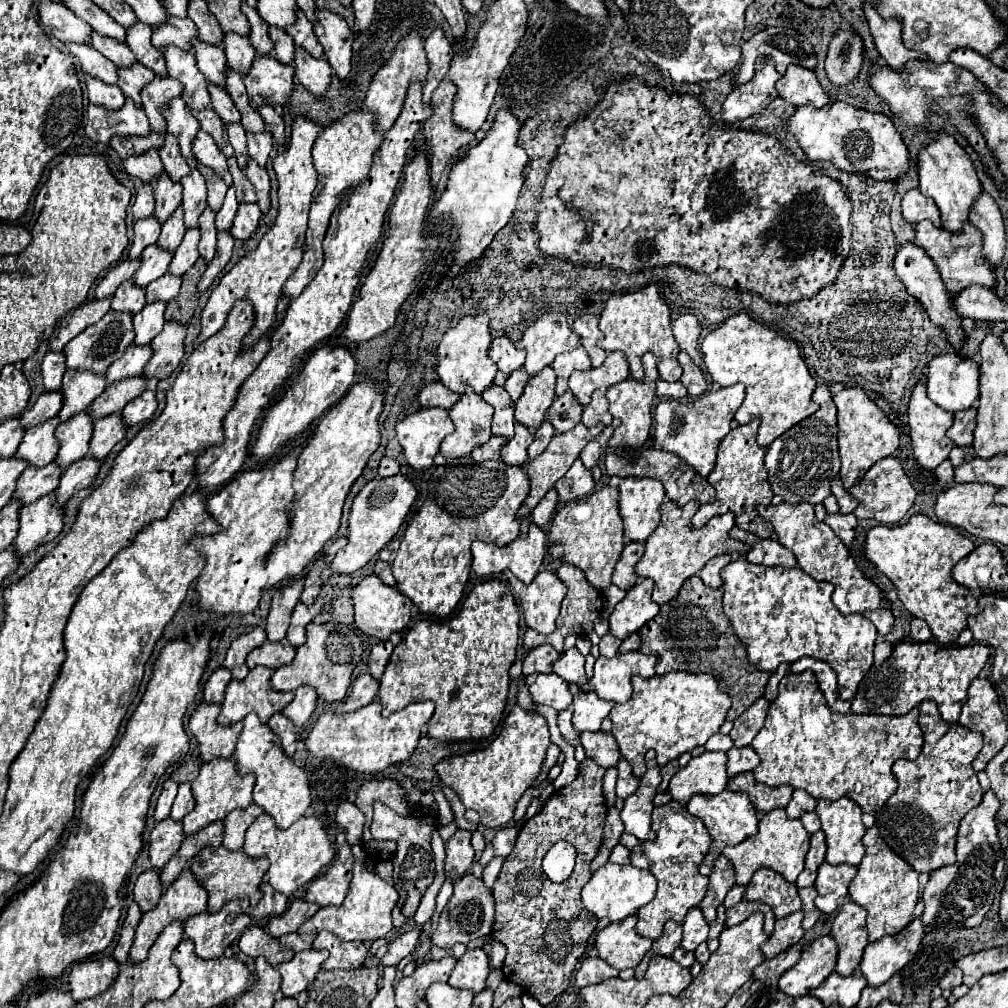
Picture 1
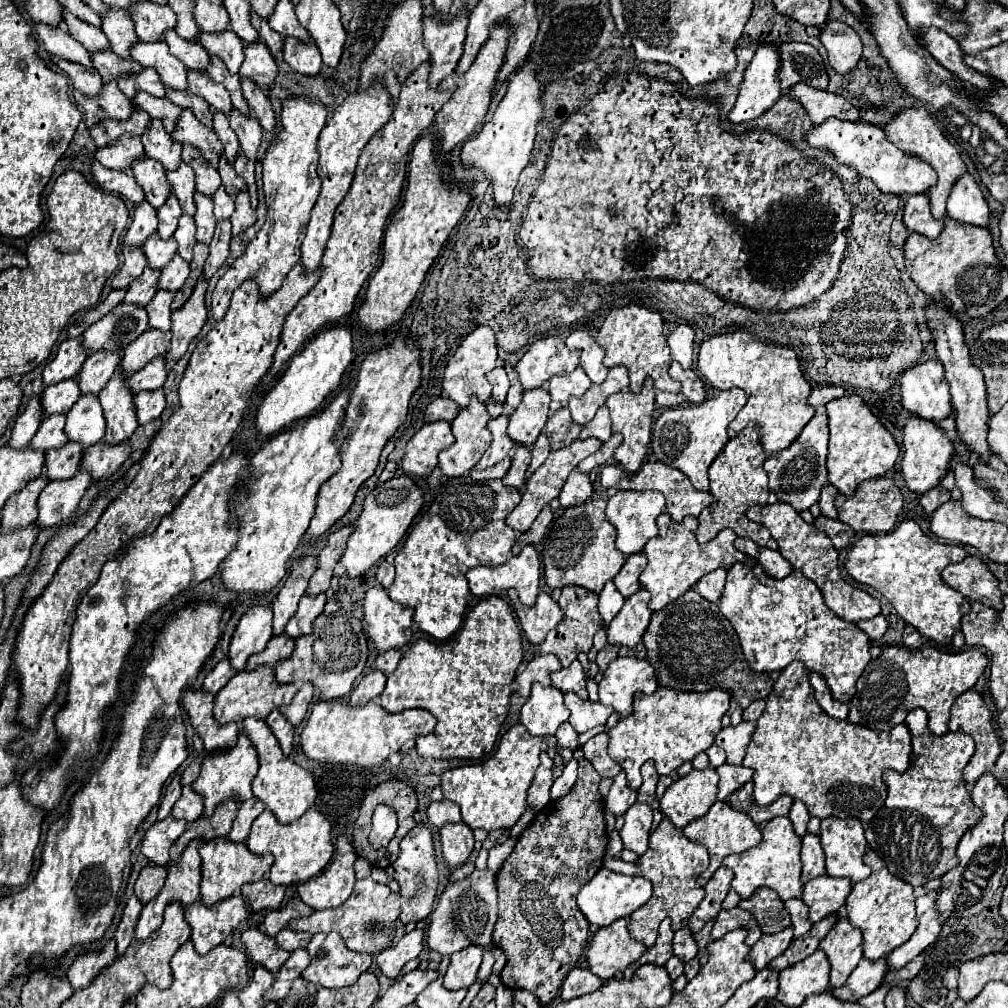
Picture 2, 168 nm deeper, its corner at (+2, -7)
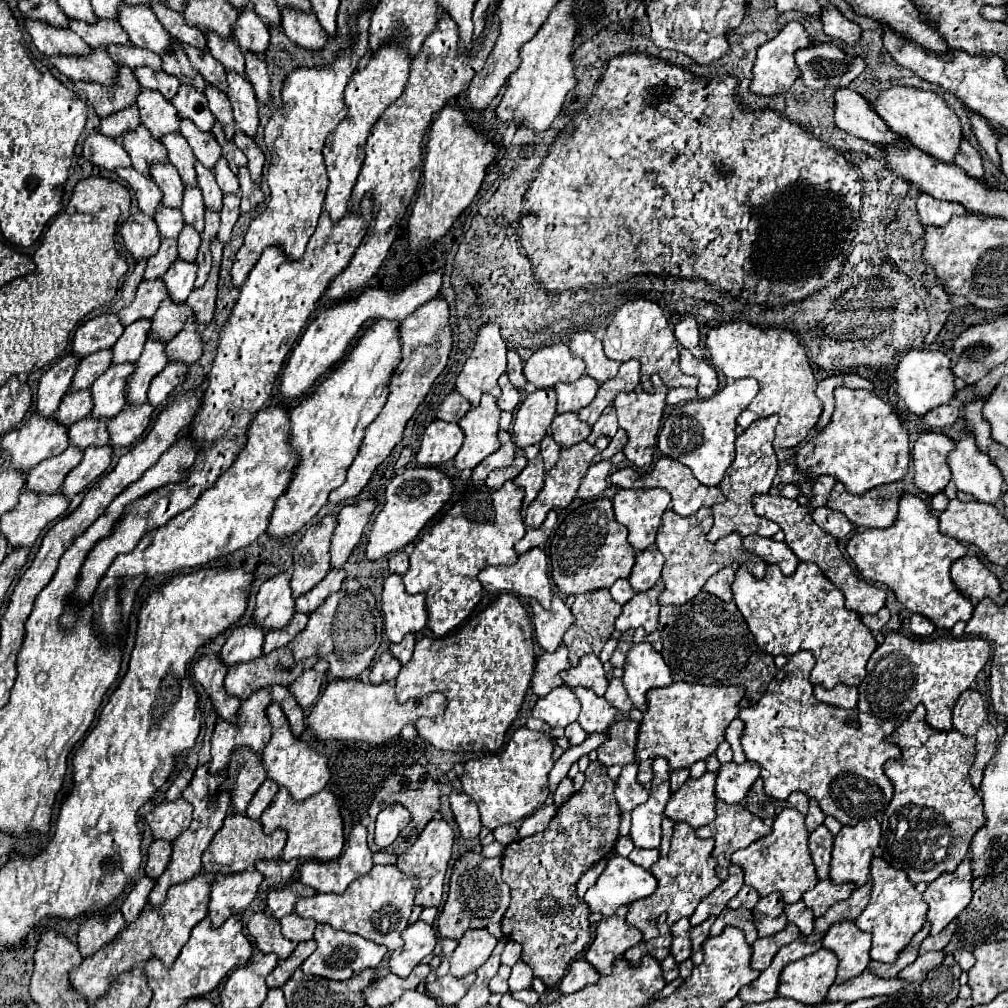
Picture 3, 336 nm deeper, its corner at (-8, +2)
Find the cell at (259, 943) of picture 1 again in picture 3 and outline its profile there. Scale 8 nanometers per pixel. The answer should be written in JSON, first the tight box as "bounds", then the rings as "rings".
{"bounds":[247,912,295,960],"rings":[[[257,912],[247,922],[247,932],[261,952],[265,952],[265,954],[275,952],[279,956],[279,960],[285,960],[295,948],[295,944],[291,940],[283,938],[283,934],[279,930],[279,920],[275,920],[273,916],[269,916],[265,912]]]}

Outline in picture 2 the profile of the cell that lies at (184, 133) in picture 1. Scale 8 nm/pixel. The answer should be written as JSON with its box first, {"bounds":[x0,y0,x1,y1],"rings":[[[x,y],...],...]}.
{"bounds":[135,91,183,133],"rings":[[[137,91],[135,103],[137,103],[139,109],[149,113],[151,119],[163,121],[163,125],[169,133],[173,133],[173,129],[177,127],[177,117],[181,117],[181,111],[183,111],[181,107],[173,105],[169,99],[165,99],[165,97],[157,99],[157,97],[153,97],[149,93],[143,93],[143,91]]]}

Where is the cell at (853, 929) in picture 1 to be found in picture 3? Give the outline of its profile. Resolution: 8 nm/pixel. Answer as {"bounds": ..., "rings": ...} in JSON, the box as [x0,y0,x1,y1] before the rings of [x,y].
{"bounds":[823,922,871,984],"rings":[[[841,922],[833,924],[825,938],[823,946],[835,952],[839,958],[837,966],[837,984],[851,980],[853,976],[861,974],[869,964],[869,948],[871,948],[871,934],[861,932],[855,922]]]}

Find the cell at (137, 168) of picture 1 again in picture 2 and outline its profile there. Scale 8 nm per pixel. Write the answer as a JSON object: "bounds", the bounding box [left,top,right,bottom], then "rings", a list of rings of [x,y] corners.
{"bounds":[95,137,145,171],"rings":[[[121,137],[117,143],[105,149],[99,149],[95,157],[105,167],[111,167],[117,171],[131,171],[133,161],[145,157],[145,151],[139,137]]]}

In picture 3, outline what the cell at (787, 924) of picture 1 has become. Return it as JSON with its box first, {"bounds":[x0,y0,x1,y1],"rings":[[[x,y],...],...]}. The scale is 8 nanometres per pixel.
{"bounds":[751,924,801,972],"rings":[[[787,924],[787,928],[781,930],[781,932],[777,932],[775,936],[757,938],[751,944],[751,950],[753,950],[753,954],[751,954],[751,968],[759,970],[759,972],[765,970],[771,964],[773,956],[777,954],[777,950],[783,948],[785,944],[791,944],[799,936],[801,936],[799,930],[795,930],[795,926],[791,926],[791,924]]]}

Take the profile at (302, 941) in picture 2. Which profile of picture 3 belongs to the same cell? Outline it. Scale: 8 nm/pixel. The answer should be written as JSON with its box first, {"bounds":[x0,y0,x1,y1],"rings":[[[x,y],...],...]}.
{"bounds":[279,912,317,944],"rings":[[[295,912],[289,914],[289,916],[285,916],[285,918],[281,918],[279,922],[281,922],[281,932],[283,932],[283,936],[285,936],[287,940],[295,942],[295,944],[297,944],[297,942],[303,942],[303,940],[311,940],[311,938],[313,938],[313,930],[315,930],[315,926],[317,926],[315,920],[301,918],[301,916],[297,916]]]}

